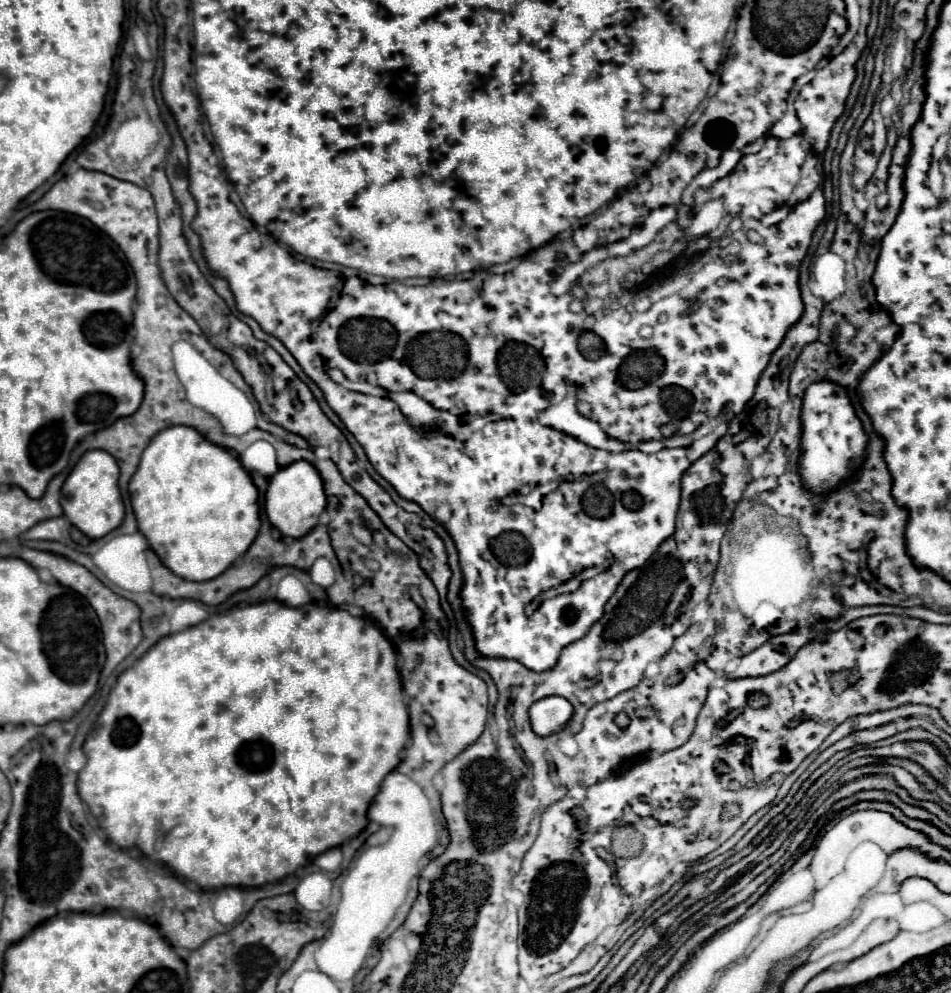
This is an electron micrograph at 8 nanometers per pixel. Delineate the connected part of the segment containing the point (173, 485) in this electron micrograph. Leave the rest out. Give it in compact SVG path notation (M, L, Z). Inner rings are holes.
M175 426L175 428L165 428L163 432L159 432L149 446L143 450L141 454L141 462L135 470L135 474L129 480L129 494L131 494L131 506L133 506L133 514L137 518L137 528L139 532L147 538L151 550L159 556L159 560L163 562L163 566L173 572L175 576L183 578L183 580L213 580L215 576L223 574L229 566L233 566L235 560L239 560L251 546L251 542L255 540L257 532L259 532L259 504L257 504L257 488L251 482L251 476L243 470L239 458L233 452L223 452L223 448L203 440L203 436L199 436L199 432L195 432L195 428L183 428L183 426Z

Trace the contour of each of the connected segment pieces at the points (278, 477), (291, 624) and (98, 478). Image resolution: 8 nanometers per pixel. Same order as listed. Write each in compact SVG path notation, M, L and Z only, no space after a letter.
M299 460L289 464L285 470L281 468L269 480L269 488L265 492L265 514L269 522L289 538L303 538L311 528L317 526L321 512L325 510L325 496L323 496L323 482L311 464Z
M267 600L233 608L225 616L215 614L189 630L161 638L135 666L119 674L97 726L83 744L87 764L77 780L79 796L99 824L107 822L109 842L125 850L135 848L145 858L163 862L183 882L195 882L203 890L221 886L259 888L267 882L277 882L305 866L317 854L341 846L367 826L367 806L375 792L379 792L383 778L397 768L399 754L409 738L409 714L395 664L397 654L385 642L383 632L375 624L365 624L363 618L355 618L345 610L329 610L329 606L319 604L289 608L277 600Z
M89 450L75 464L61 488L61 506L69 522L79 528L87 538L97 540L107 532L115 530L125 516L125 506L117 486L119 466L115 458L103 450Z

